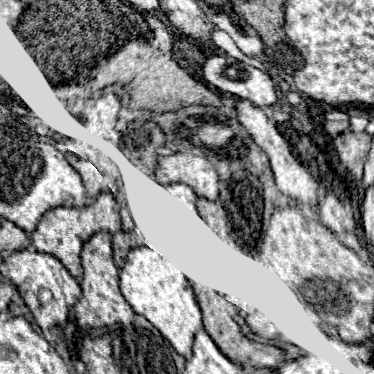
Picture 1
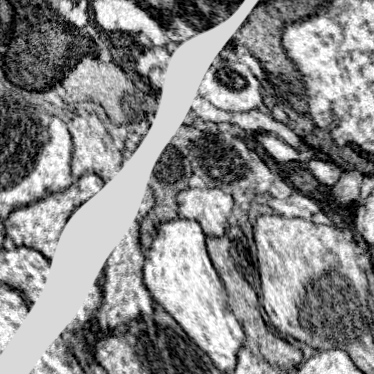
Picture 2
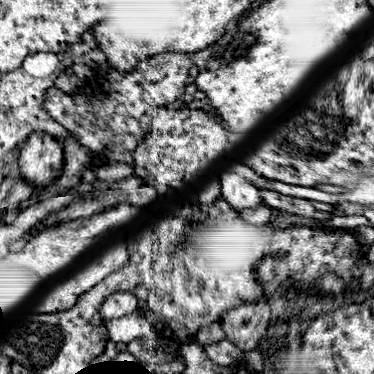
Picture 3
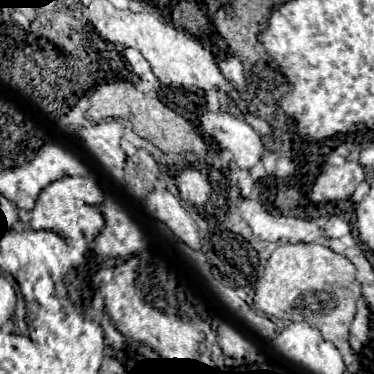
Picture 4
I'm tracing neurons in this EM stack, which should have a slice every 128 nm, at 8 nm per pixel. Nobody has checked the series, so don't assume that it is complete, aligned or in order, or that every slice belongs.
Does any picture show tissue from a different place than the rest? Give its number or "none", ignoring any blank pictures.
3

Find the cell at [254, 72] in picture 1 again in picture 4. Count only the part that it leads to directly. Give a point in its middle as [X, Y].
[225, 128]

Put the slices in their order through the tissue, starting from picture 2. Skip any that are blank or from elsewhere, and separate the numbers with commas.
2, 1, 4

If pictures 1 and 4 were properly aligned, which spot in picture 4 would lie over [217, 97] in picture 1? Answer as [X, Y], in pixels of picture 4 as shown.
[197, 138]

